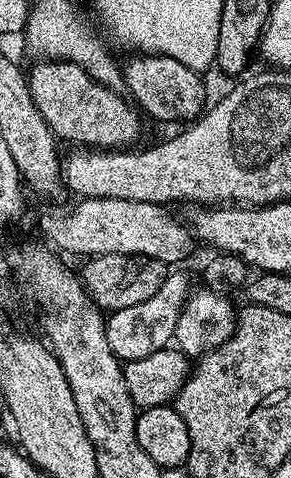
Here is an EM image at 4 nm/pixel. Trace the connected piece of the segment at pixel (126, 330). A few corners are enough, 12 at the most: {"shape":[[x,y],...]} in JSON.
{"shape":[[167,272],[160,291],[106,317],[119,361],[171,344],[192,292],[189,275]]}

